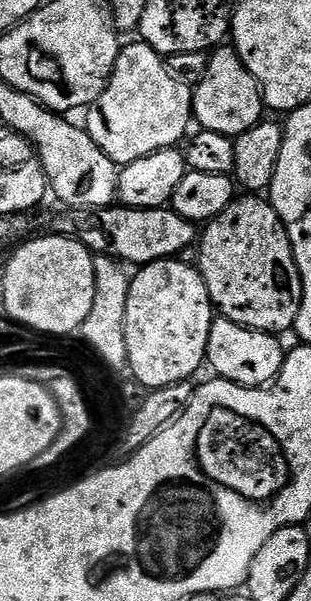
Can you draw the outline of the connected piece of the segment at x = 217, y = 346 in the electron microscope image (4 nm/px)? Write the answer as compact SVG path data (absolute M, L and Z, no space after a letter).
M218 318L210 331L206 359L209 367L214 367L215 377L231 380L242 388L269 386L277 380L284 359L284 347L278 340L281 339L277 335L258 332L254 328L245 328L231 320Z

